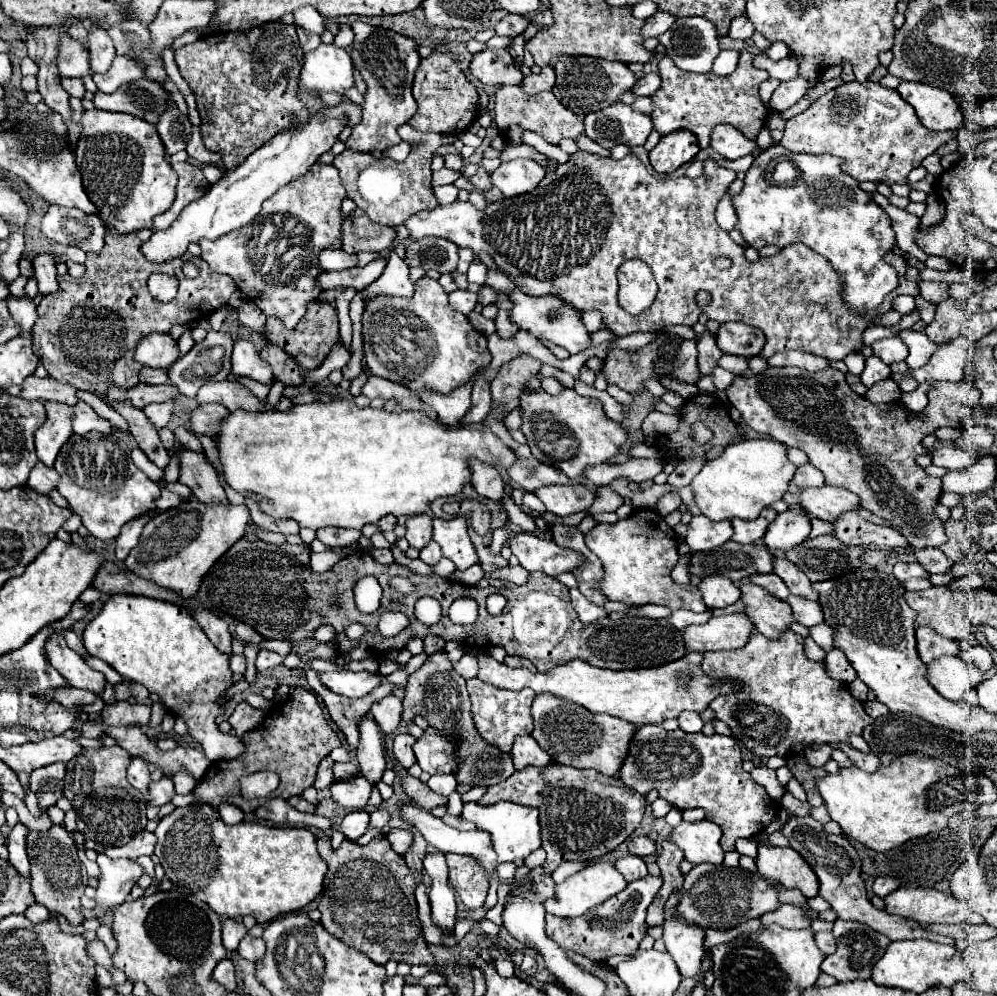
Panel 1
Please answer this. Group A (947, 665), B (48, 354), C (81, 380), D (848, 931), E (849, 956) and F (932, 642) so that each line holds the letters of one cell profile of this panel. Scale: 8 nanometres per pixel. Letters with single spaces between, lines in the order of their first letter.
A
B C
D E
F

